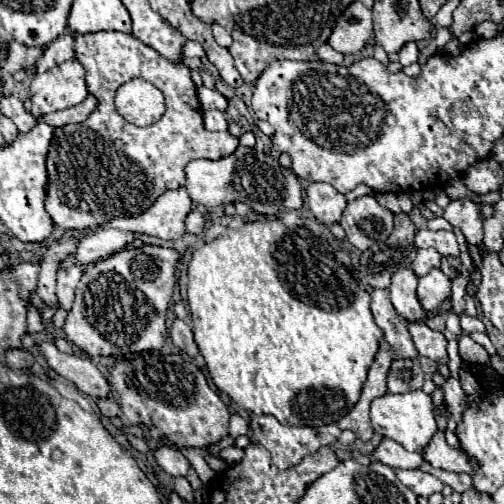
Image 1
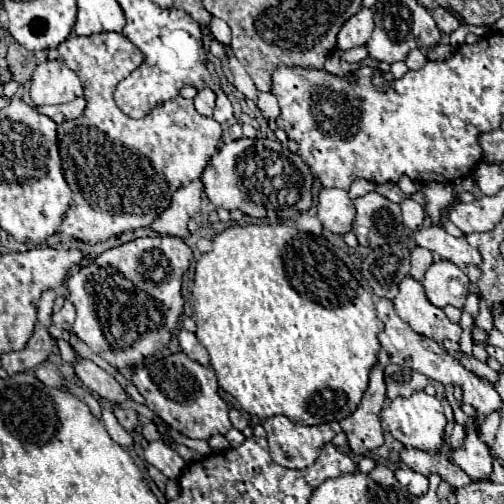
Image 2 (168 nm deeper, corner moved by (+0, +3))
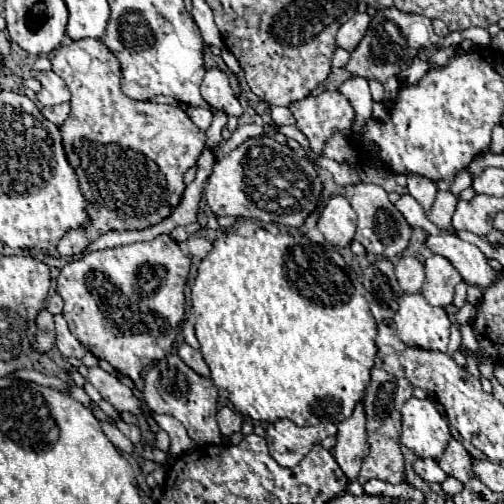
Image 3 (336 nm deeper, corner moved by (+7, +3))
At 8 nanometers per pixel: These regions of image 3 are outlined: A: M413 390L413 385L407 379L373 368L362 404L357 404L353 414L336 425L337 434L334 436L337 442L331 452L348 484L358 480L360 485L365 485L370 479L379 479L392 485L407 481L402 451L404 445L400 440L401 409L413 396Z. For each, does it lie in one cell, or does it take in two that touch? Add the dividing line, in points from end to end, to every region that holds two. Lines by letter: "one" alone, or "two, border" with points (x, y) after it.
A: two, border (362, 404), (368, 452), (362, 458), (357, 475), (358, 479)

